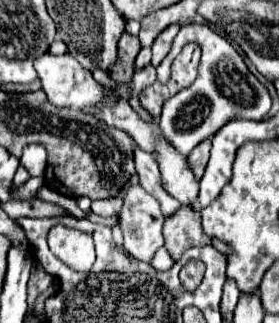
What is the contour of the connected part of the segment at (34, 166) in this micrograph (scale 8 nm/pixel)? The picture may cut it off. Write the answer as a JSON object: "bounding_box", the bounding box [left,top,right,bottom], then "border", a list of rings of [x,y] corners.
{"bounding_box":[20,143,48,177],"border":[[[30,143],[24,147],[24,153],[20,157],[20,163],[28,169],[30,175],[36,177],[44,177],[44,169],[46,169],[46,159],[48,153],[40,143]]]}

